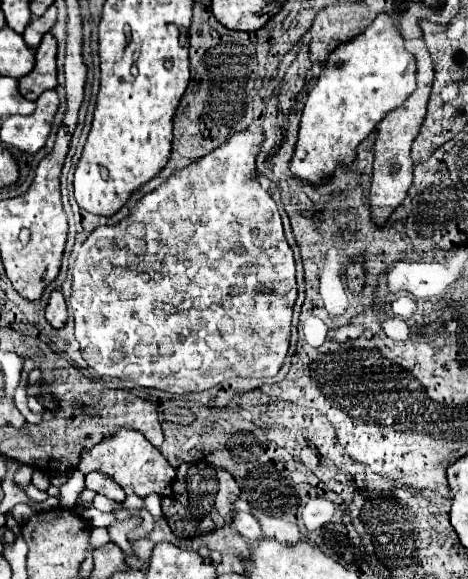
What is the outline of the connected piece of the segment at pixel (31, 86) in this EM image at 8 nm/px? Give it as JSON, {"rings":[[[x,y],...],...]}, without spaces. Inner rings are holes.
{"rings":[[[46,33],[36,49],[36,63],[32,73],[18,79],[20,95],[28,101],[36,101],[40,93],[56,87],[56,39]]]}

